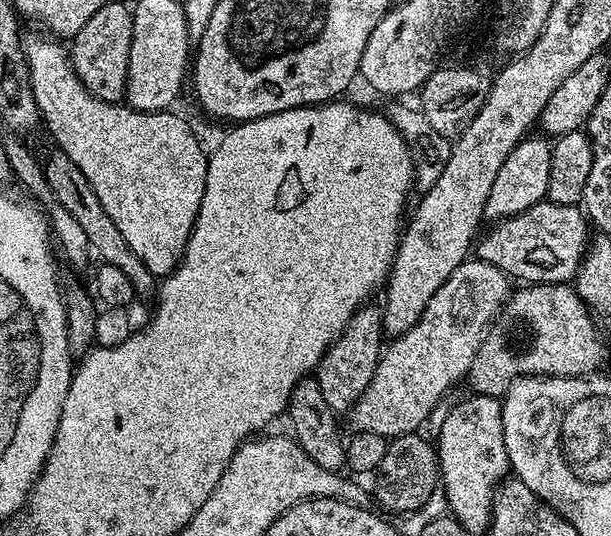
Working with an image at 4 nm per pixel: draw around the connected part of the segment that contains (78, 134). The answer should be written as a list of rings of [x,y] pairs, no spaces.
[[[45,34],[37,35],[41,36],[26,35],[23,43],[27,66],[29,67],[29,77],[31,78],[31,90],[35,94],[35,102],[41,111],[43,128],[46,128],[53,135],[53,140],[57,143],[54,145],[60,152],[67,154],[67,158],[71,158],[71,162],[75,162],[75,166],[79,166],[79,170],[83,170],[83,178],[87,178],[87,182],[91,182],[91,190],[95,190],[95,198],[99,198],[99,206],[103,206],[103,210],[107,210],[107,214],[111,217],[111,222],[115,222],[115,226],[119,229],[119,234],[123,234],[127,246],[131,246],[131,250],[135,250],[135,254],[141,259],[143,266],[147,266],[147,270],[151,270],[151,274],[158,278],[168,276],[169,273],[177,269],[183,258],[189,235],[193,233],[193,227],[197,221],[199,206],[203,202],[203,190],[207,182],[207,166],[209,165],[207,152],[201,149],[201,144],[197,141],[197,136],[193,133],[192,126],[183,117],[176,116],[176,111],[137,112],[124,103],[108,104],[99,98],[95,98],[85,89],[83,82],[79,82],[79,78],[73,69],[73,63],[69,61],[66,45],[60,39],[50,38]]]

